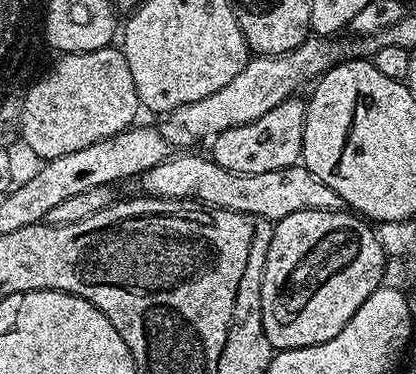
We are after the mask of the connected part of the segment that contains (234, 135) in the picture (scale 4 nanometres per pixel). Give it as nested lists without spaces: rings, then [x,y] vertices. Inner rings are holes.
[[[289,99],[278,103],[274,111],[266,111],[262,119],[254,119],[242,127],[227,129],[211,138],[211,160],[231,173],[262,175],[262,171],[278,171],[301,160],[304,151],[304,110],[303,100]]]

